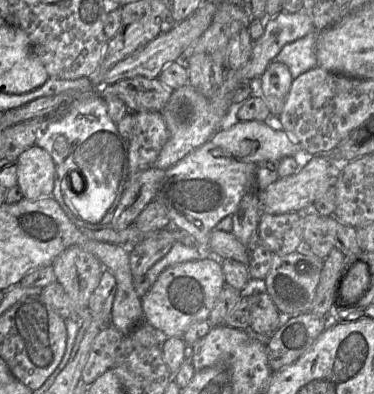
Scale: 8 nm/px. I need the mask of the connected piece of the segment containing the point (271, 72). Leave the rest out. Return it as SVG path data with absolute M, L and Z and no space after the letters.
M278 61L270 62L262 74L262 98L272 117L278 117L283 111L293 80L288 66Z

